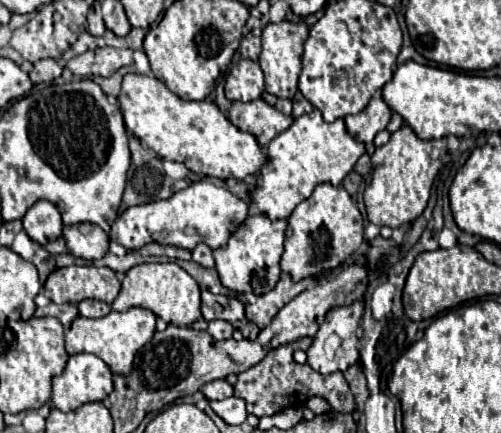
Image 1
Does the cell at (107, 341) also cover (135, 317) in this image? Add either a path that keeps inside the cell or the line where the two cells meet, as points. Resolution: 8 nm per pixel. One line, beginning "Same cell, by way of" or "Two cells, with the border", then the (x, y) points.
Same cell, by way of (119, 329)

